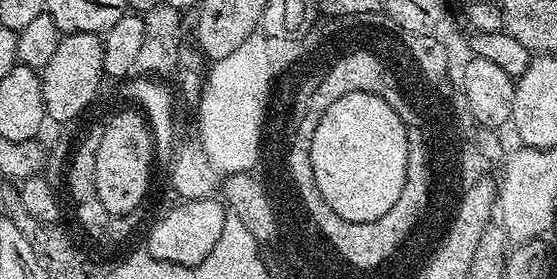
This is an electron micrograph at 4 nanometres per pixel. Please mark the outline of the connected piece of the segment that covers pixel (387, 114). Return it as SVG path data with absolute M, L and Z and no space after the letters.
M347 93L326 110L318 123L316 133L313 134L311 158L313 178L316 179L323 201L342 220L354 224L373 222L381 218L381 214L386 214L397 198L401 198L401 186L405 186L406 174L406 128L390 106L390 99L383 100L371 93Z

